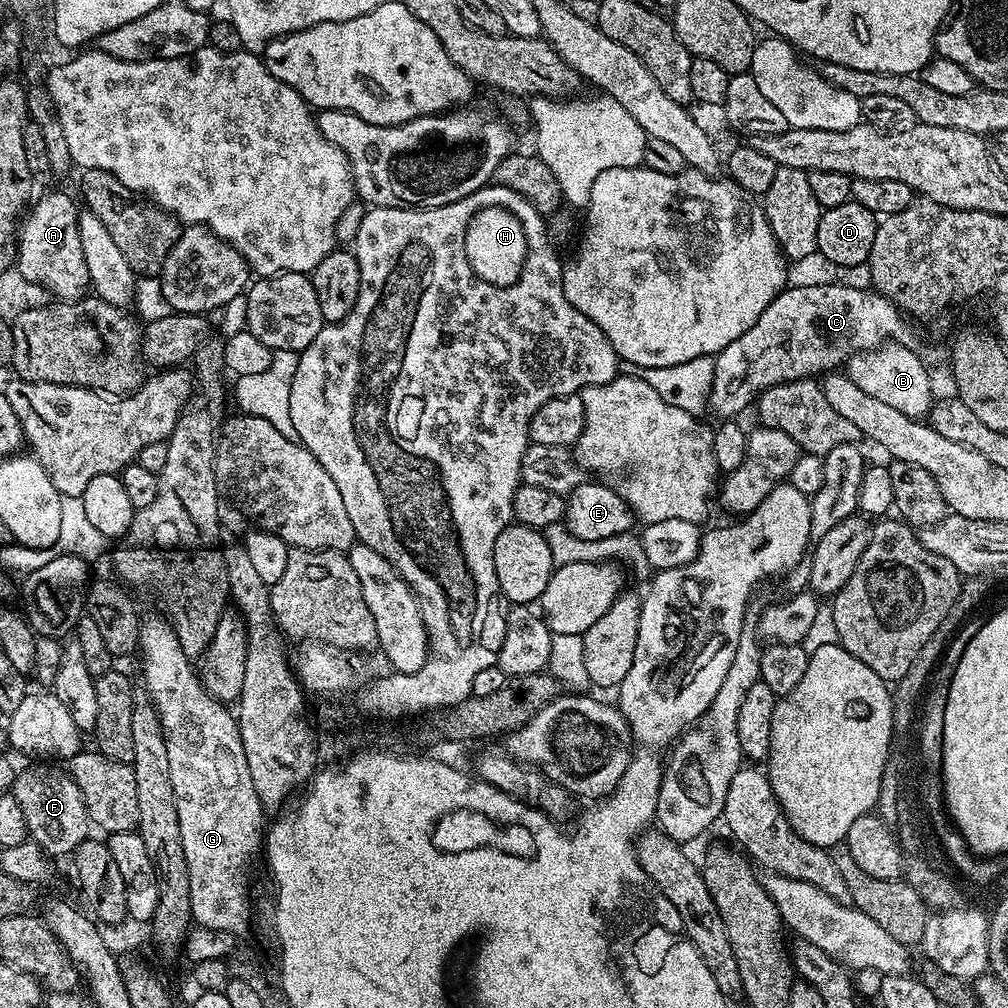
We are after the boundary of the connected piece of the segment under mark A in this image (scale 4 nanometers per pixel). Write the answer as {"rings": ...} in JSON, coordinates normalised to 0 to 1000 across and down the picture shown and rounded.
{"rings":[[[48,190],[38,198],[27,207],[26,213],[21,217],[16,236],[14,265],[23,276],[32,282],[40,282],[57,299],[78,298],[89,286],[81,238],[78,236],[80,207],[63,190]]]}

